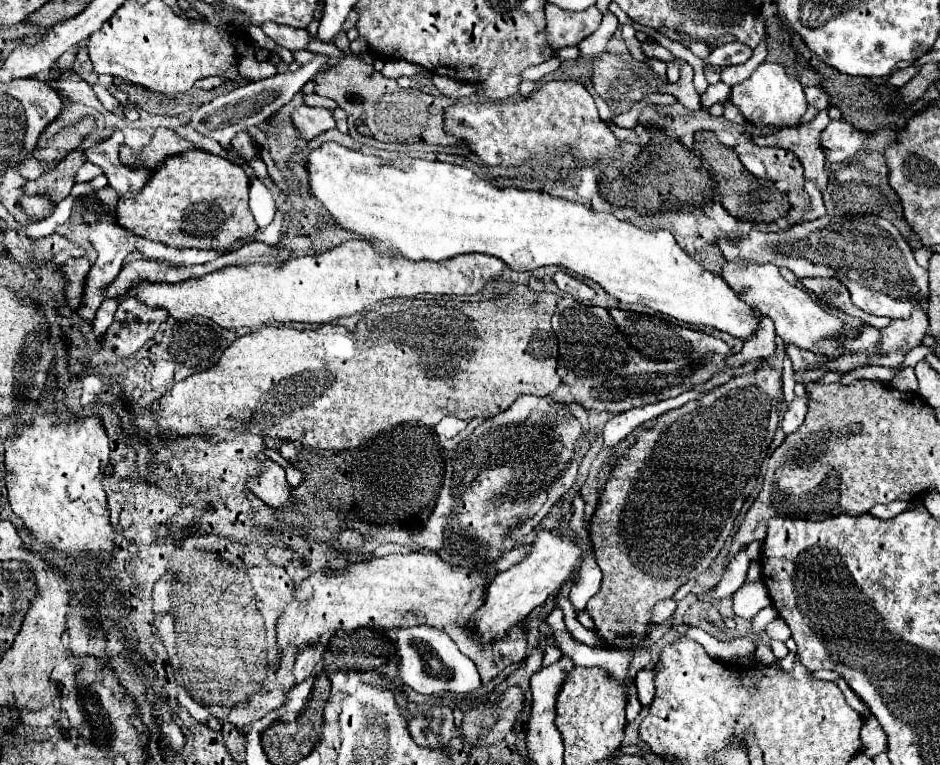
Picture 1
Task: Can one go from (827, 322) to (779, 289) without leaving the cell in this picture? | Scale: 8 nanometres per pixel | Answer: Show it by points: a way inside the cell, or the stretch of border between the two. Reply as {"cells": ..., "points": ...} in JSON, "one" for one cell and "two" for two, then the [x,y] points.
{"cells":"one","points":[[801,310]]}

